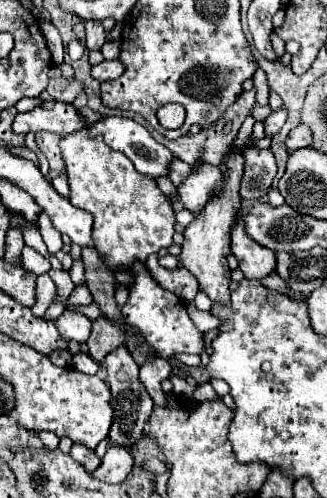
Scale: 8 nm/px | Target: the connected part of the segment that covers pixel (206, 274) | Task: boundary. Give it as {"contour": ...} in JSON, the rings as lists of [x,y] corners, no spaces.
{"contour":[[[234,145],[226,151],[224,155],[226,187],[222,187],[222,195],[214,195],[214,199],[206,203],[206,211],[202,211],[202,215],[196,215],[194,221],[184,229],[184,241],[180,245],[180,253],[176,257],[160,257],[162,267],[168,267],[168,269],[174,269],[176,265],[186,267],[198,279],[200,291],[204,291],[212,303],[222,303],[226,307],[230,305],[230,291],[228,291],[230,267],[226,261],[226,257],[230,255],[230,231],[236,225],[240,205],[242,205],[242,199],[238,195],[242,167],[244,167],[242,153],[244,151]]]}

